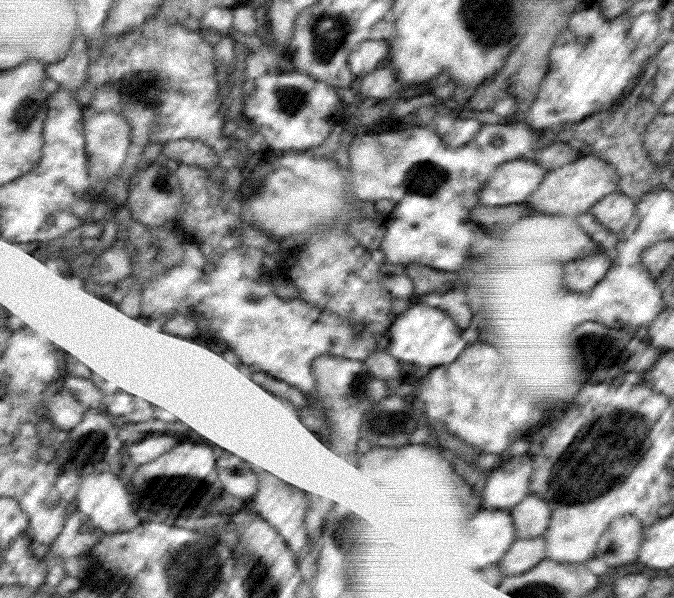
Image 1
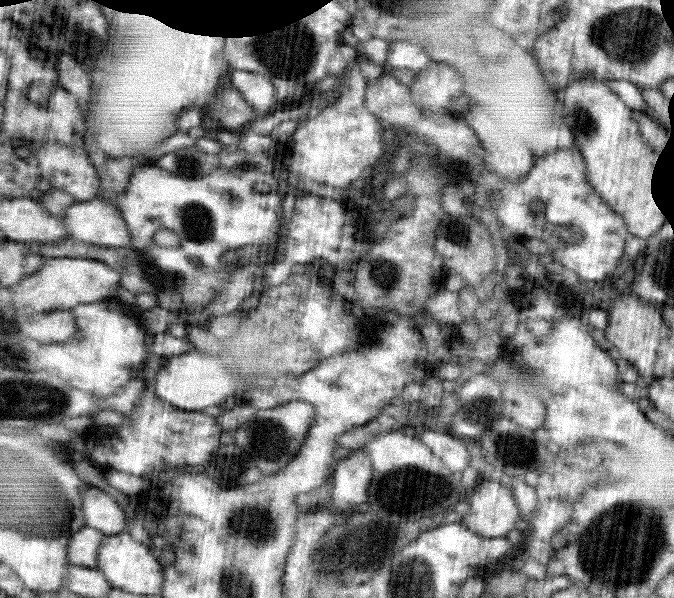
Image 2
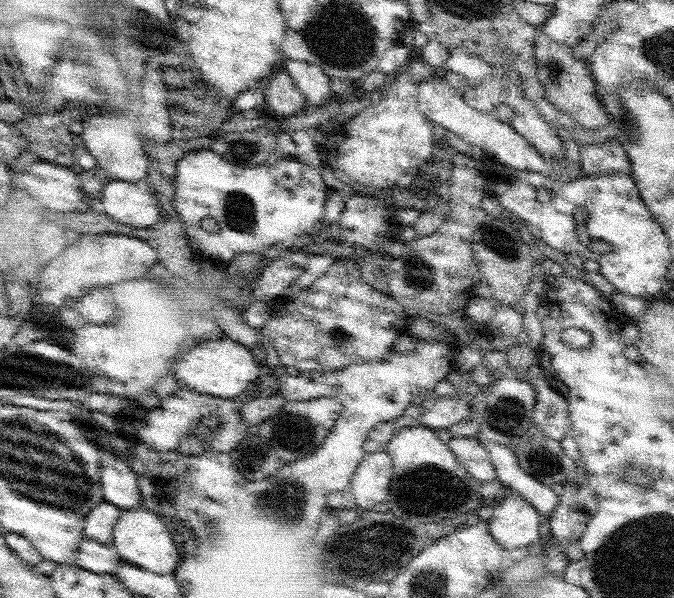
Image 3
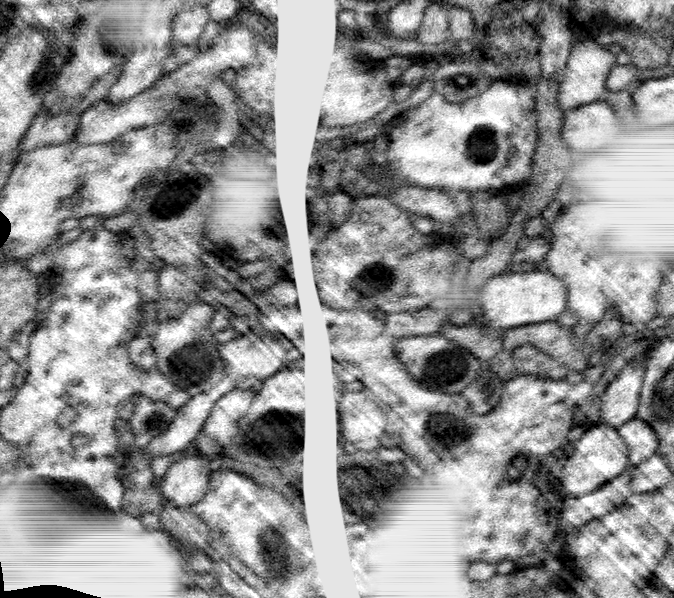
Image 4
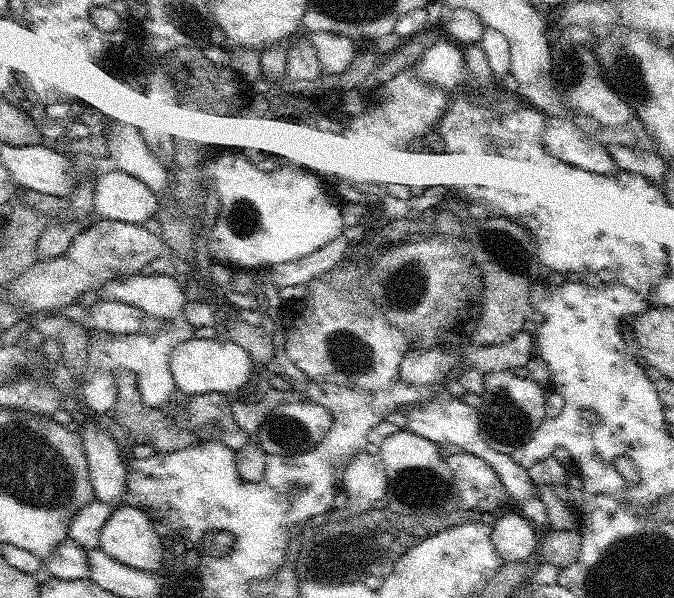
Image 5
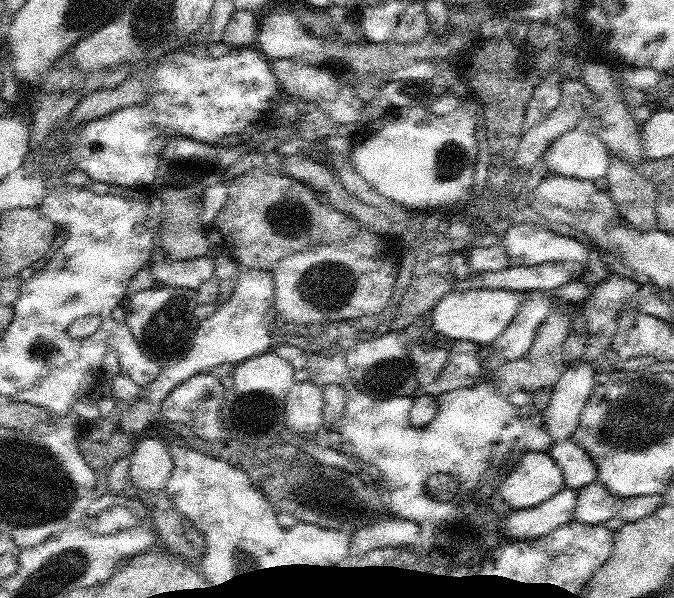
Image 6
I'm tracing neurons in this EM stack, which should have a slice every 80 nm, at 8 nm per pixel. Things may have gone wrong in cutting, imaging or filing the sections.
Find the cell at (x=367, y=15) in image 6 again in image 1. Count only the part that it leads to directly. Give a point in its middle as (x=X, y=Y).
(x=365, y=59)

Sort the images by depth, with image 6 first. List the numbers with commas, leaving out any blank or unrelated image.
6, 5, 4, 3, 2, 1

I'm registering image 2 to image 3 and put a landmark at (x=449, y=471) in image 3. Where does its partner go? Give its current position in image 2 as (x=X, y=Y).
(x=426, y=469)

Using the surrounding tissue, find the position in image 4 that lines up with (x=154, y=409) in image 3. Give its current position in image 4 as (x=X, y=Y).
(x=584, y=333)

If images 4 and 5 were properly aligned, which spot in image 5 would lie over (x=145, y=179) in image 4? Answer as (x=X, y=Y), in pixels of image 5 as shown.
(x=530, y=229)

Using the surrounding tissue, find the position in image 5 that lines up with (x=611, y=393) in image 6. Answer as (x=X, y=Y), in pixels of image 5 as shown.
(x=58, y=445)

